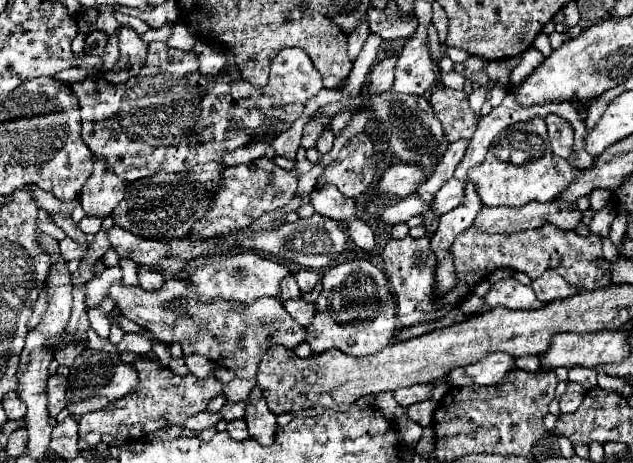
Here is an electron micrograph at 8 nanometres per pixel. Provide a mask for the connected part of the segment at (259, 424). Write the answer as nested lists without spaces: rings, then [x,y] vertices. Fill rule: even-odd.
[[[263,397],[247,401],[243,419],[245,419],[249,435],[253,439],[257,439],[263,445],[271,445],[275,441],[277,421],[275,421],[275,415],[269,411],[267,403],[263,401]]]

